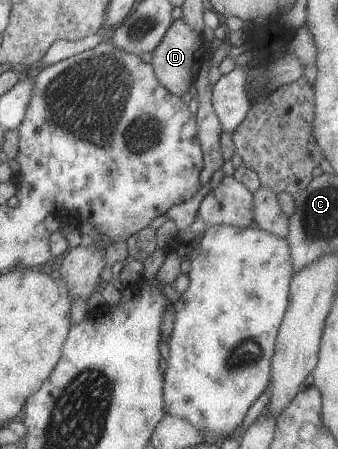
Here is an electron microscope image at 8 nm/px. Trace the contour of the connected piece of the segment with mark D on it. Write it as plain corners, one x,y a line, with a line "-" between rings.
183,18
172,22
167,34
152,52
151,64
158,81
162,82
170,93
181,98
186,91
189,91
190,85
195,82
196,73
201,68
203,59
208,57
208,53
203,47
203,37
201,34
192,31

